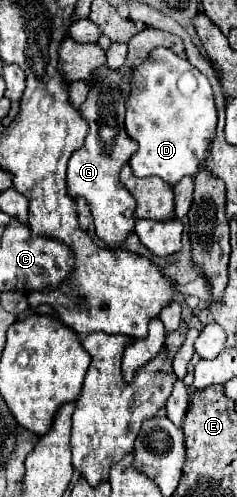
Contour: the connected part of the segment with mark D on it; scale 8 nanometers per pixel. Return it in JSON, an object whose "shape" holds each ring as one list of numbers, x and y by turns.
{"shape":[[156,47,132,77,124,127,138,143,138,153,130,159,136,177,156,175,174,185,178,179,194,175,198,165,206,161,216,129,216,107,206,75,192,67,188,59,166,47]]}

